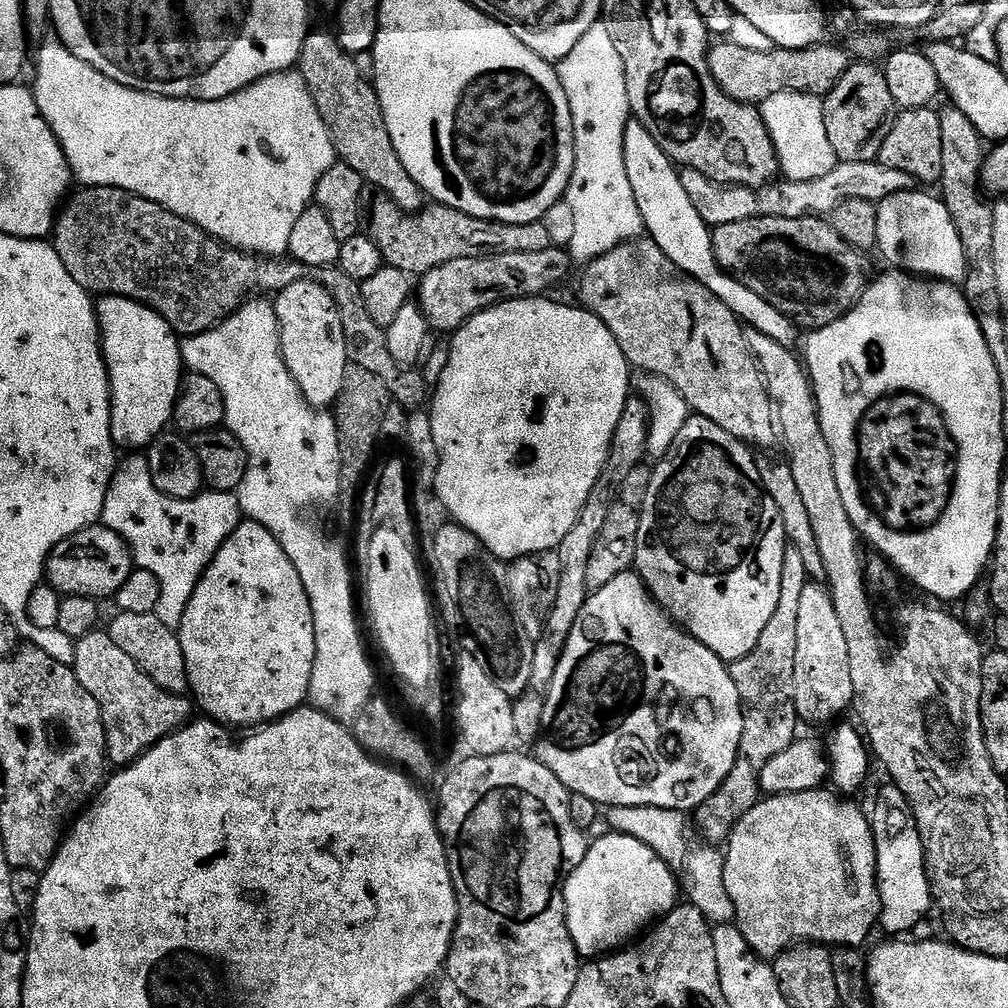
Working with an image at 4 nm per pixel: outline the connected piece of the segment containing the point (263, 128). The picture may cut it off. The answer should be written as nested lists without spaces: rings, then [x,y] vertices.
[[[45,39],[40,53],[37,56],[35,53],[34,56],[34,64],[36,60],[36,84],[34,83],[36,101],[38,108],[42,110],[42,116],[54,130],[54,134],[68,158],[73,177],[83,187],[121,188],[127,192],[138,194],[150,202],[158,202],[158,206],[178,214],[184,220],[194,222],[202,230],[210,233],[214,239],[220,240],[223,244],[230,244],[233,248],[240,249],[241,252],[255,254],[261,258],[280,258],[288,252],[290,238],[294,234],[294,224],[298,222],[298,218],[302,218],[304,211],[313,203],[320,179],[332,169],[333,164],[338,160],[336,143],[332,140],[330,130],[299,71],[289,70],[267,76],[246,86],[241,92],[235,92],[221,100],[179,100],[178,98],[155,96],[149,92],[122,86],[118,82],[106,78],[106,74],[94,70],[94,66],[82,62],[82,58],[75,56],[65,44],[60,43],[59,39],[51,39]]]

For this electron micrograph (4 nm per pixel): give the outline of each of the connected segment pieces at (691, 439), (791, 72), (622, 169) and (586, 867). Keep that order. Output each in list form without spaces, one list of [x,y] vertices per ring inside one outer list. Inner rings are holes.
[[[695,414],[689,415],[686,426],[682,426],[682,430],[678,430],[678,438],[674,438],[672,449],[657,463],[660,465],[655,465],[650,482],[650,498],[646,498],[644,503],[644,517],[640,531],[642,539],[636,551],[634,565],[635,571],[644,581],[645,588],[656,597],[656,603],[677,624],[681,625],[685,632],[690,633],[698,642],[702,642],[702,646],[706,646],[718,659],[725,662],[746,658],[746,654],[750,654],[758,646],[766,626],[770,626],[782,598],[784,563],[790,551],[790,541],[786,534],[786,526],[782,522],[780,507],[778,502],[774,502],[774,498],[770,498],[770,494],[764,489],[760,479],[761,465],[756,464],[752,452],[753,449],[749,445],[738,438],[734,438],[734,434],[722,430],[722,426],[710,422],[710,418]]]
[[[716,42],[711,45],[708,53],[708,65],[720,89],[743,104],[759,106],[774,98],[774,94],[787,92],[823,98],[829,96],[842,82],[850,67],[849,53],[843,47],[840,48],[835,48],[831,42],[825,42],[806,50],[775,47],[771,52],[763,52],[746,49],[731,42]]]
[[[604,22],[596,23],[584,35],[582,42],[578,42],[574,50],[570,50],[568,57],[559,61],[558,71],[566,90],[566,98],[570,98],[570,112],[574,118],[576,135],[576,170],[566,193],[567,203],[574,206],[575,220],[574,238],[568,245],[568,253],[577,265],[586,266],[613,249],[635,241],[646,228],[627,174],[627,162],[624,160],[624,135],[632,116],[632,107],[622,54],[618,52],[611,27]]]
[[[611,834],[593,839],[586,858],[564,884],[568,929],[581,957],[599,958],[623,949],[649,925],[667,916],[682,896],[675,875],[656,851],[638,838]]]

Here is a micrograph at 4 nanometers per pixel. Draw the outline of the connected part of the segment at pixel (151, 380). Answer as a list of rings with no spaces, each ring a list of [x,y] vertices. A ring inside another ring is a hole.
[[[125,296],[99,297],[96,316],[100,320],[104,360],[112,387],[112,437],[121,449],[147,449],[158,437],[165,435],[167,428],[164,427],[173,423],[176,405],[180,402],[180,390],[186,379],[181,337],[176,335],[164,316]]]

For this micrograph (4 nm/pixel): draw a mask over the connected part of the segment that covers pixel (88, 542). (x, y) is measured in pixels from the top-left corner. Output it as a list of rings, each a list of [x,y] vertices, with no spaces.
[[[93,526],[82,529],[70,539],[62,541],[49,557],[46,569],[46,580],[51,587],[64,596],[81,596],[97,602],[115,597],[122,586],[132,577],[134,571],[134,553],[131,547],[114,530],[103,526]]]

